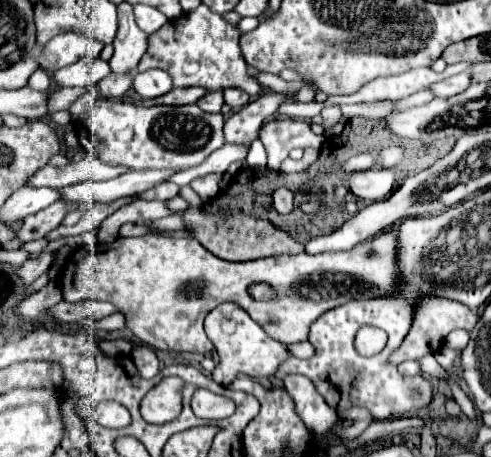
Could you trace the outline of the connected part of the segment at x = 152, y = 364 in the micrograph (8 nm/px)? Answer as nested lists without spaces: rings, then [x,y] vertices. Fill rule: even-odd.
[[[136,346],[132,350],[132,360],[143,378],[153,378],[159,372],[159,360],[153,348]]]

